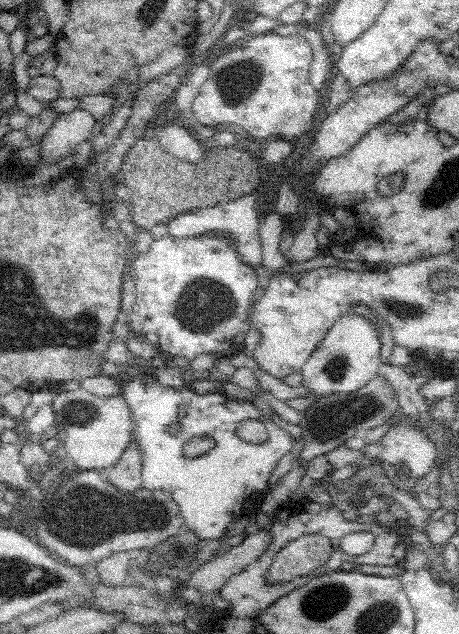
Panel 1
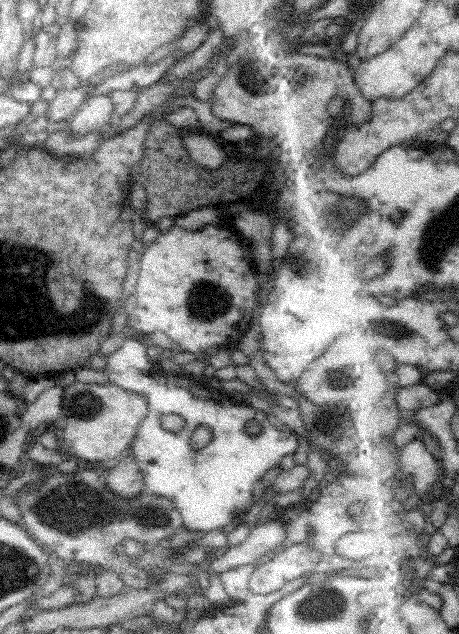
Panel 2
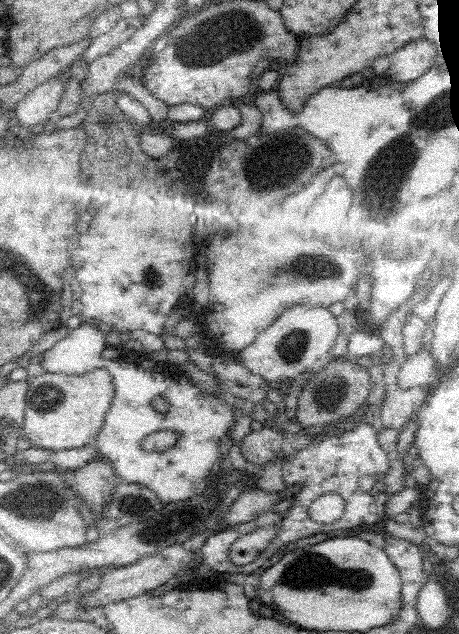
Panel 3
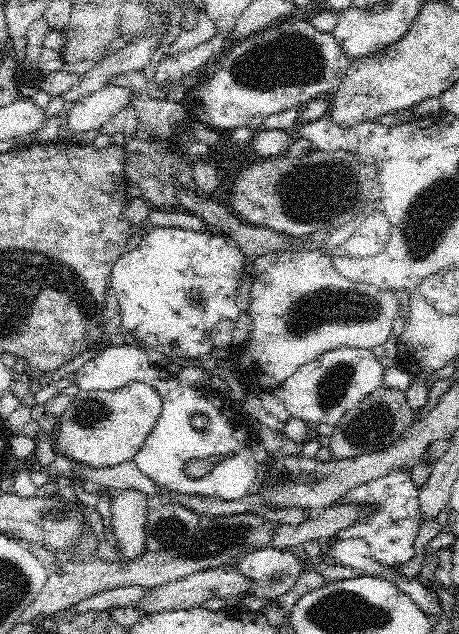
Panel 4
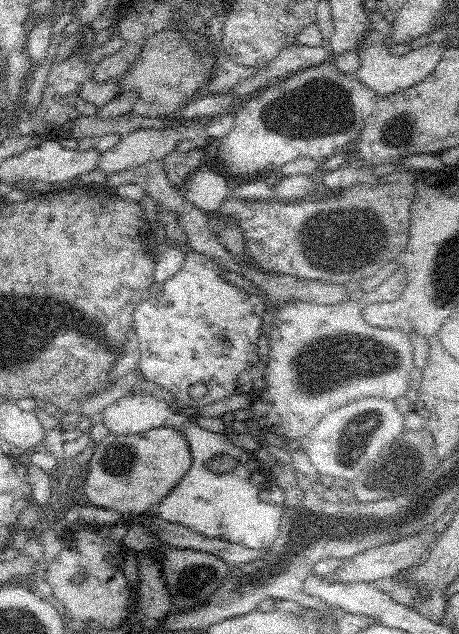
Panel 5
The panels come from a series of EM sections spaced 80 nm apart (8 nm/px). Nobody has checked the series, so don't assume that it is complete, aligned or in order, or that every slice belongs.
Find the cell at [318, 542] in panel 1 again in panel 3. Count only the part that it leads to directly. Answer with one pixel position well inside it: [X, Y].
[244, 551]

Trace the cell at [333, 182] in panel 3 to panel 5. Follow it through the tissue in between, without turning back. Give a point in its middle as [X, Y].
[319, 358]

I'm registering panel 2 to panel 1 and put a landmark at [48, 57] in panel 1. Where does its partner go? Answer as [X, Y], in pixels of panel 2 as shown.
[64, 48]

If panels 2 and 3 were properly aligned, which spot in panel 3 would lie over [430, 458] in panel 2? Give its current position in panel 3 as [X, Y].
[387, 391]

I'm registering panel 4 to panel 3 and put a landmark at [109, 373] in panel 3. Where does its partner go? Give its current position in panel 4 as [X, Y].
[150, 393]

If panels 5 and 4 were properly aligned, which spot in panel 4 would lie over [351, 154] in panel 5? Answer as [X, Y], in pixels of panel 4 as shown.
[326, 106]

